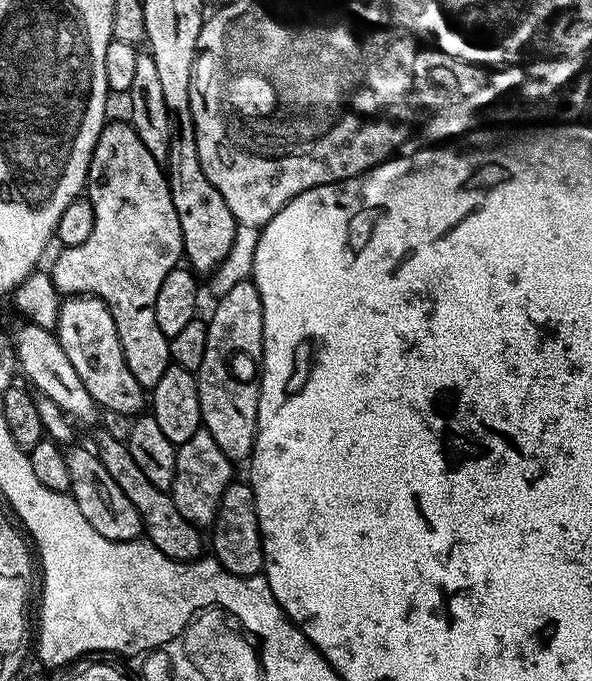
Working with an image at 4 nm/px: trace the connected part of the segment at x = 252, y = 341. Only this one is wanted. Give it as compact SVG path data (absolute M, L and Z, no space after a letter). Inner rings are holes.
M251 279L238 282L238 286L233 286L226 290L226 294L215 301L216 309L212 312L212 320L207 321L208 333L206 334L206 358L202 358L202 366L196 376L196 385L200 395L200 418L202 421L203 431L210 433L214 442L218 442L218 450L226 454L226 458L233 462L239 460L247 461L252 454L252 447L256 441L256 419L258 418L258 398L260 397L260 365L264 359L264 323L262 322L262 302L256 289L256 285Z

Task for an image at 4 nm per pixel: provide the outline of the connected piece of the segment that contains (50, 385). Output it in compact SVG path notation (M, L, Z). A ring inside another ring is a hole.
M24 322L21 325L16 336L11 337L11 341L12 347L16 349L19 371L29 380L27 383L35 391L46 394L56 405L62 406L62 410L66 415L71 416L77 425L96 424L98 406L94 398L90 398L90 390L86 390L82 378L78 378L74 366L70 363L70 358L66 358L66 350L62 350L55 331L31 322Z

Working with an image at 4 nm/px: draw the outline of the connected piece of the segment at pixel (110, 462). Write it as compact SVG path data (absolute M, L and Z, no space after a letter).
M106 431L97 432L96 444L94 443L95 451L100 457L102 466L106 466L106 471L110 473L110 478L114 478L114 482L118 482L118 490L122 490L122 494L126 494L126 498L130 498L130 502L134 502L134 510L138 510L144 523L143 535L147 540L154 546L158 546L158 550L162 550L162 554L175 560L187 562L201 559L201 529L195 524L186 522L186 518L182 518L182 514L178 514L178 506L174 506L168 492L158 490L158 486L153 486L146 479L146 474L142 474L142 469L134 462L134 458L130 458L127 443L111 437Z

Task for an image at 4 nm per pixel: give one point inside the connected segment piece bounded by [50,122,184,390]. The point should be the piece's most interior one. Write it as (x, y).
(136, 241)

